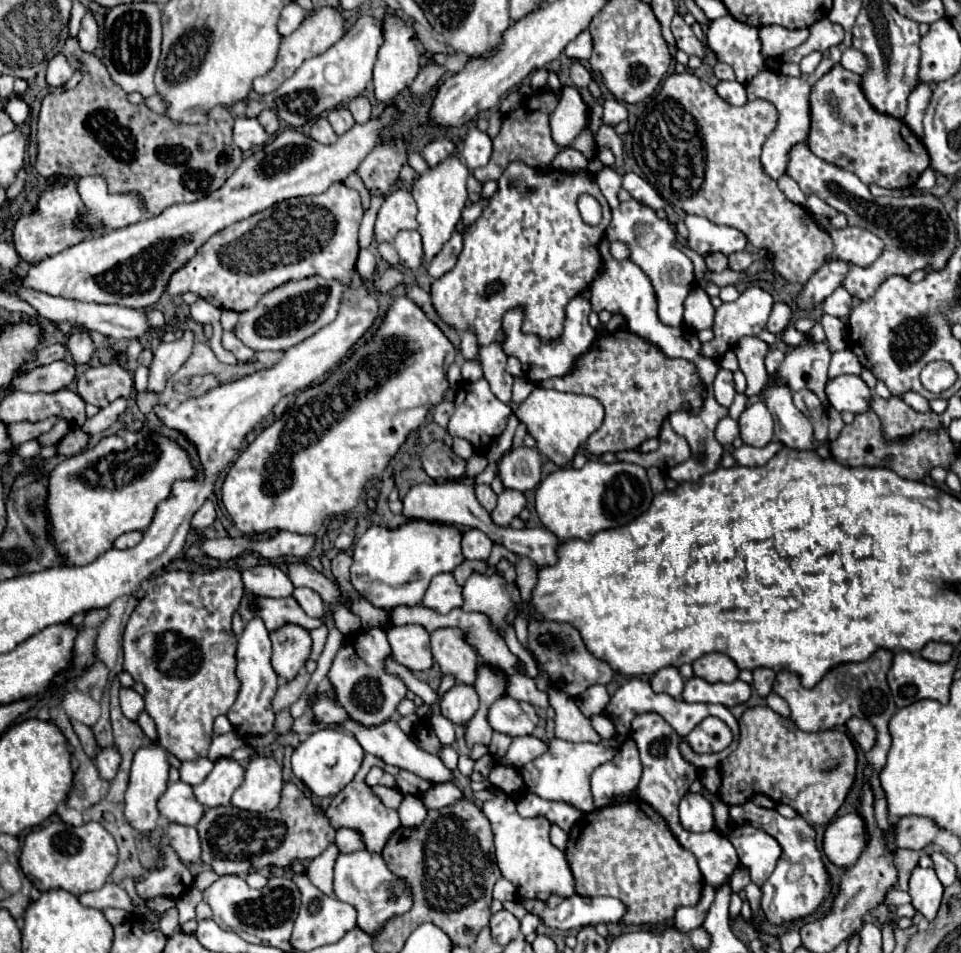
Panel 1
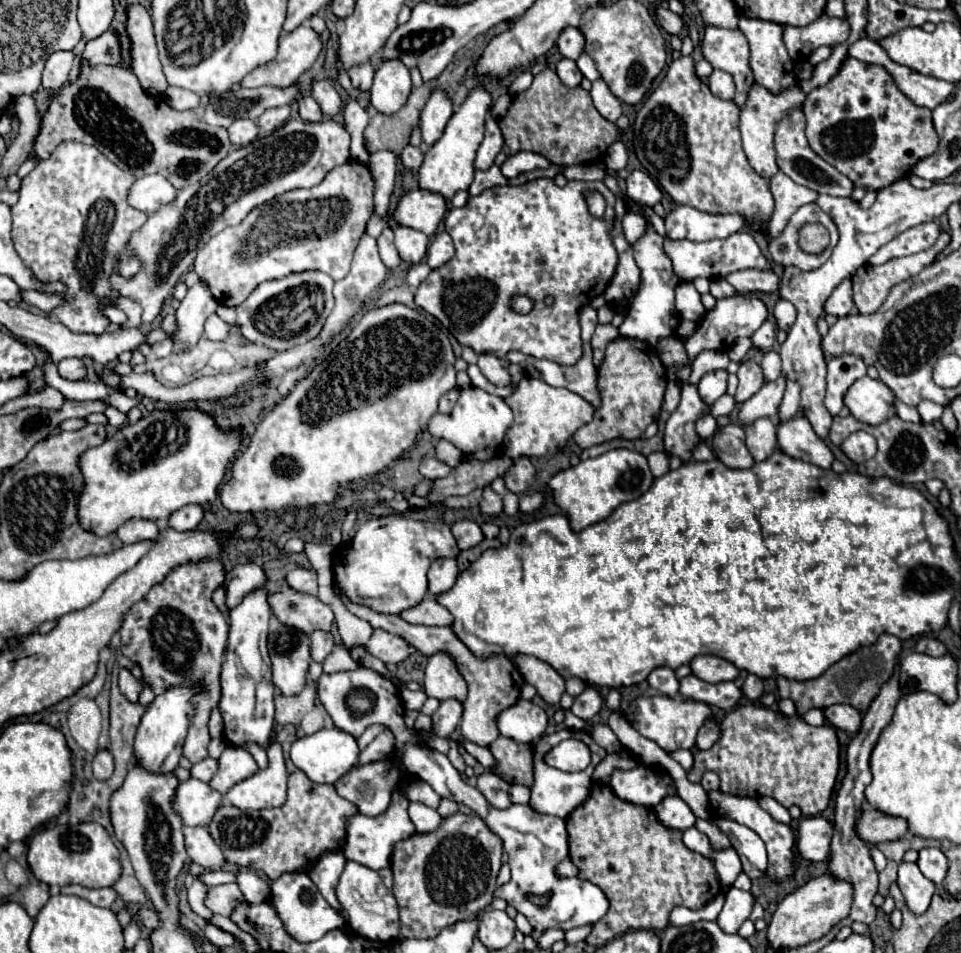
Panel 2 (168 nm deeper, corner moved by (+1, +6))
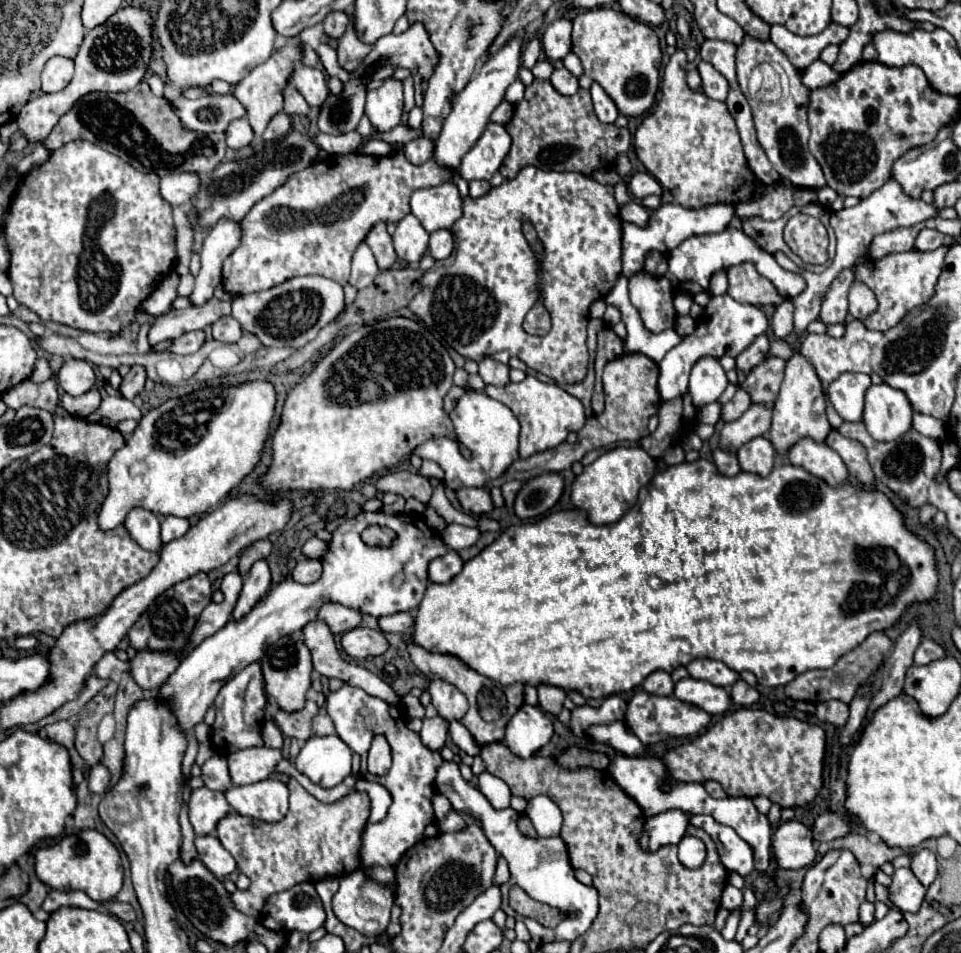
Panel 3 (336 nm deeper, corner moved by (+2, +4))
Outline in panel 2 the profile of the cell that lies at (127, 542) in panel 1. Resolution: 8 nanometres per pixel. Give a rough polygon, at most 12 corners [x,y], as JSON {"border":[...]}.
{"border":[[127,521],[117,529],[123,543],[155,539],[157,523]]}

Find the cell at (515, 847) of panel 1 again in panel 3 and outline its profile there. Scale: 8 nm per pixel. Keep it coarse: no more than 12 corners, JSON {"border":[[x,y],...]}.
{"border":[[484,771],[478,789],[494,809],[510,807],[510,789]]}

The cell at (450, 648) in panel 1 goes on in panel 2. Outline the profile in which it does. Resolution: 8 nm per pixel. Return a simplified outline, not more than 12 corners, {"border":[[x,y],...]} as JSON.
{"border":[[445,651],[429,657],[423,689],[463,701],[467,683]]}

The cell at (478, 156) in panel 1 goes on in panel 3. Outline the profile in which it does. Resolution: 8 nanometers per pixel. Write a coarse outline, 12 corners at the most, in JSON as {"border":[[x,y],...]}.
{"border":[[488,123],[462,157],[466,181],[490,179],[512,145],[504,125]]}

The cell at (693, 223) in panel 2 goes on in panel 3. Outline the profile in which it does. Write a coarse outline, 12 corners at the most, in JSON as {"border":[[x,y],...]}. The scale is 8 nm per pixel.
{"border":[[660,205],[646,227],[624,223],[622,275],[698,233],[720,233],[734,207]]}

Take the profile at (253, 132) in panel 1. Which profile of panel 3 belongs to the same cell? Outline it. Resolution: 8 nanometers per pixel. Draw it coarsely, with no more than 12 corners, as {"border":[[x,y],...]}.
{"border":[[234,119],[226,129],[226,143],[240,149],[252,143],[246,119]]}

